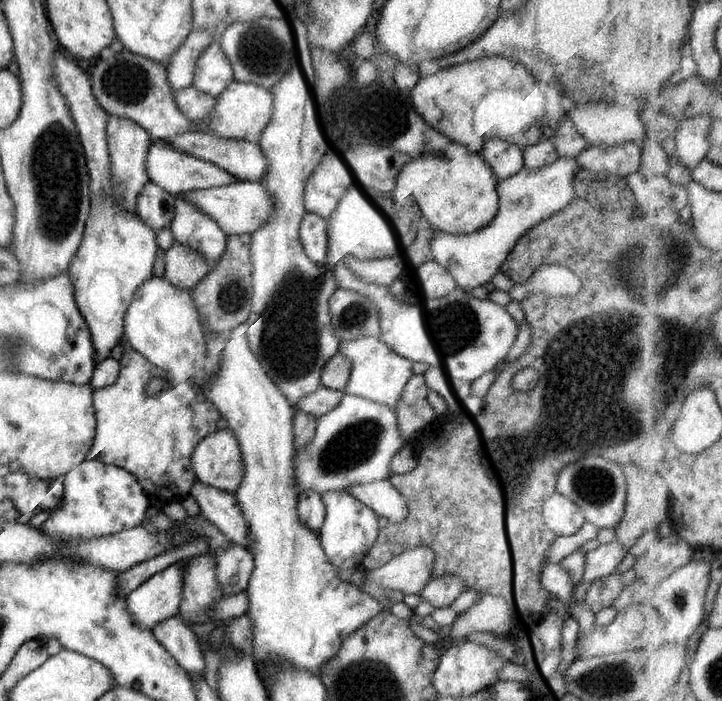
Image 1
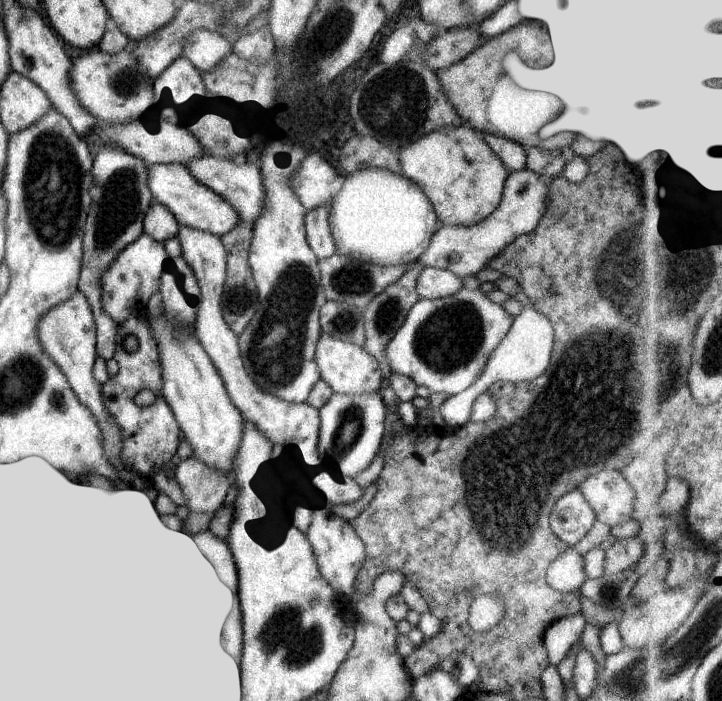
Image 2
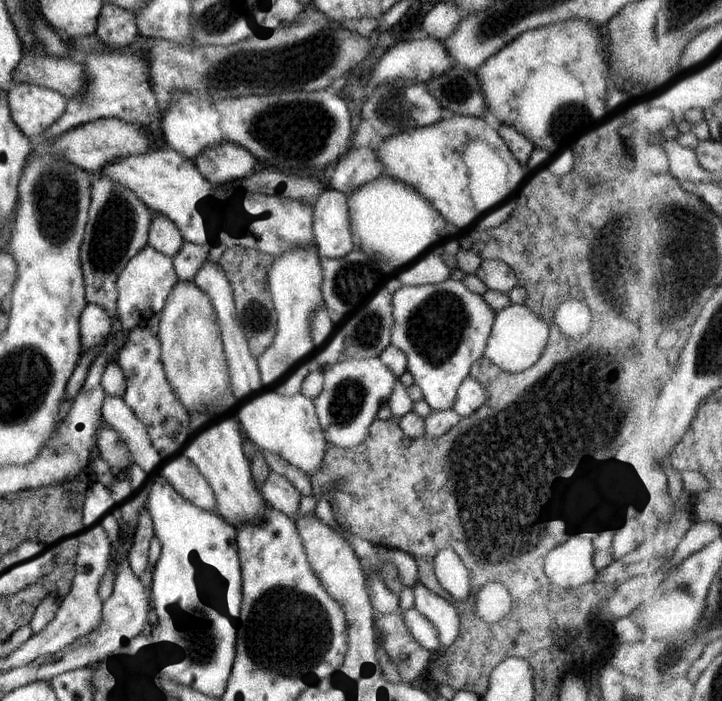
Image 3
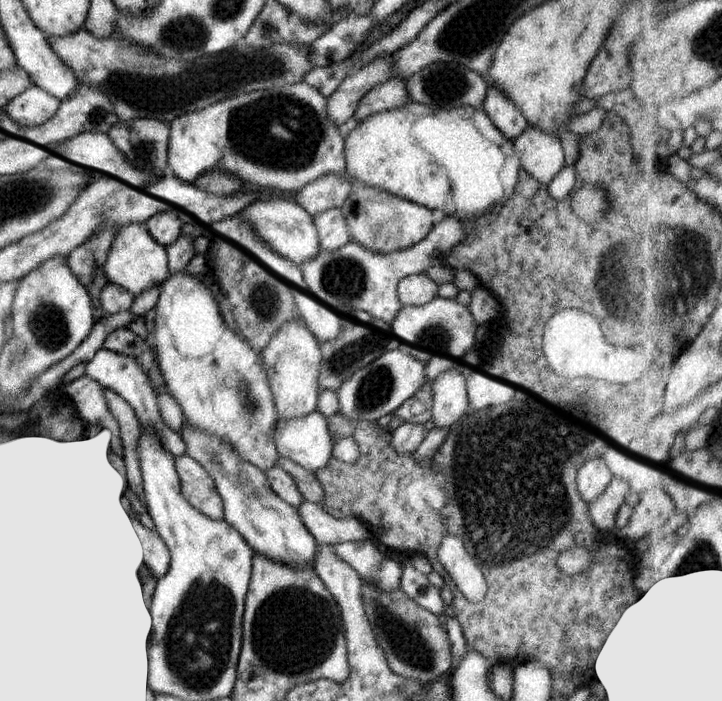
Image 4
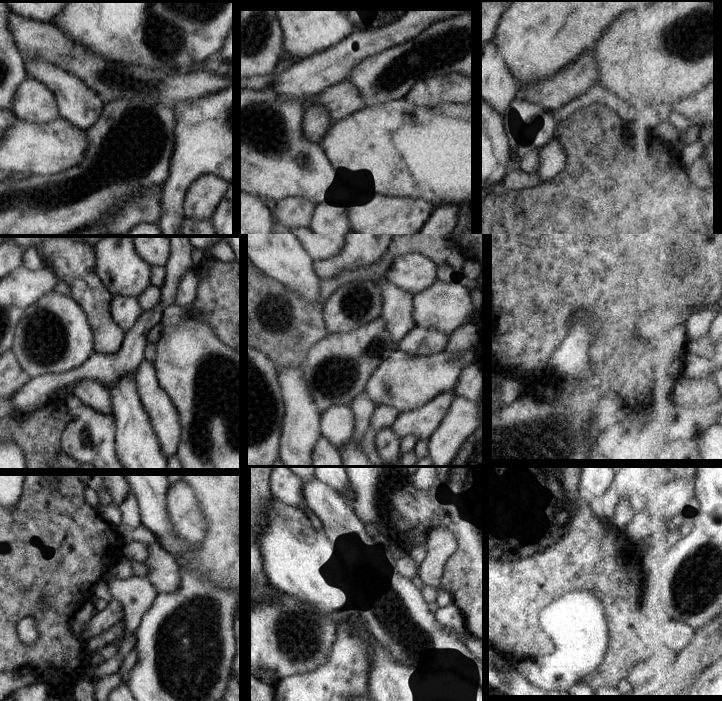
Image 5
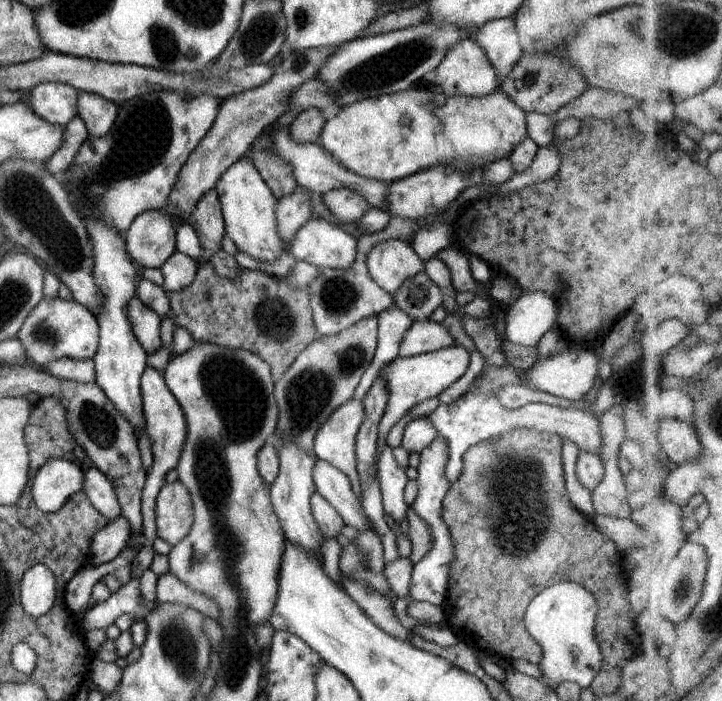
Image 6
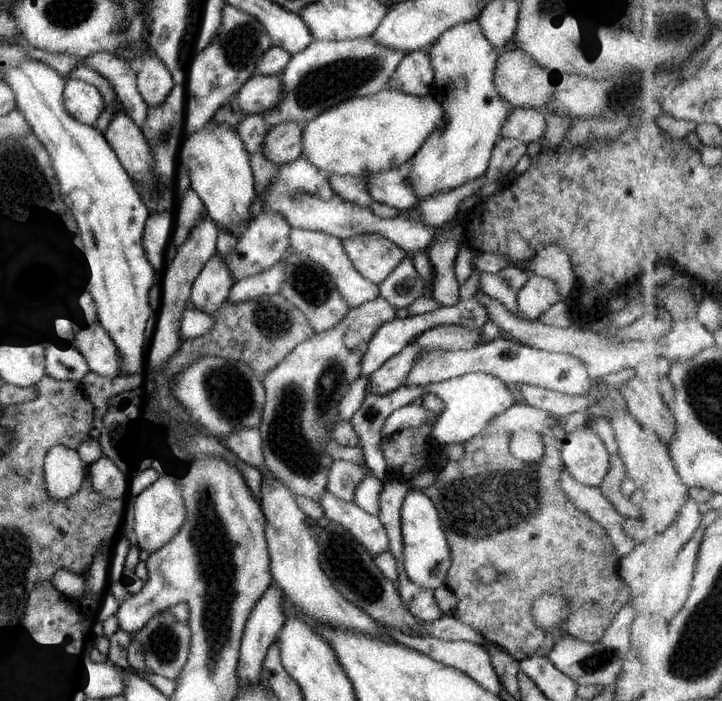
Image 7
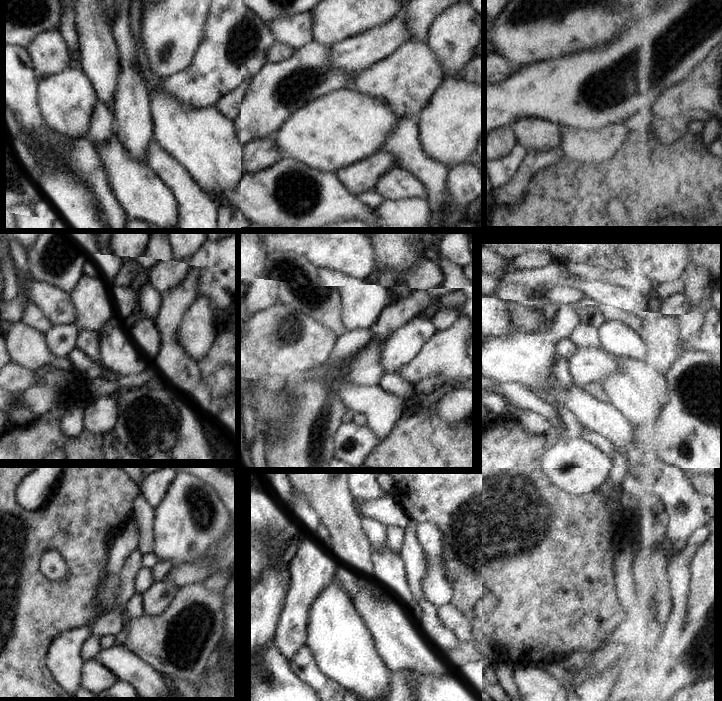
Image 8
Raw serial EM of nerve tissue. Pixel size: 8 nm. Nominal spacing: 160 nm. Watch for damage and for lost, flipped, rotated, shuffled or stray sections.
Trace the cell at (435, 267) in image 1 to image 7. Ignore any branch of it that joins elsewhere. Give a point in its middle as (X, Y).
(374, 257)

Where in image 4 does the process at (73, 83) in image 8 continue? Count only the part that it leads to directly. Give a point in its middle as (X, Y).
(33, 107)

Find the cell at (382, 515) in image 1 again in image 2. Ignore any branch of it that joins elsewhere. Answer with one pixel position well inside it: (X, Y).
(294, 425)

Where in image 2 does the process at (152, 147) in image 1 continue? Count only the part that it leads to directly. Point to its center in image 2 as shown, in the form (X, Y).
(241, 184)

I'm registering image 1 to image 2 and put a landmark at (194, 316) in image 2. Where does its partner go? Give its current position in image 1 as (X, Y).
(193, 320)

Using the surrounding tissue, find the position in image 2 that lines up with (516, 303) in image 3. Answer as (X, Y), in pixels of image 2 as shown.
(522, 311)

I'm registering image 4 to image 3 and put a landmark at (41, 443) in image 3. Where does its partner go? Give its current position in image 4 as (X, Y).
(38, 428)

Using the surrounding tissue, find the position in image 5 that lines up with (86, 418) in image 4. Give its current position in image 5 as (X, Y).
(81, 428)

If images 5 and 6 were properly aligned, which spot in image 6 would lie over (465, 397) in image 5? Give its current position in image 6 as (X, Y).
(458, 400)

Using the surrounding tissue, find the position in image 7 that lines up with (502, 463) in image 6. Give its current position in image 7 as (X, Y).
(495, 462)

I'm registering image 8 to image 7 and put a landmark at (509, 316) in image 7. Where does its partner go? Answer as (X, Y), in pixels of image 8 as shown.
(516, 331)

